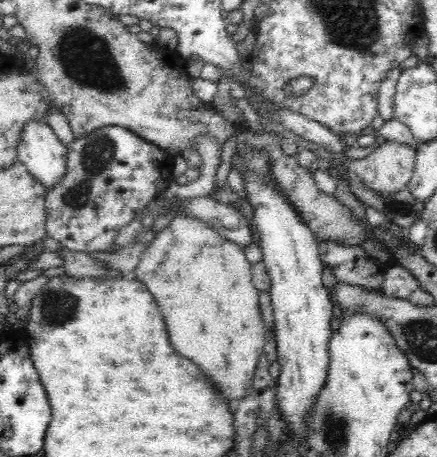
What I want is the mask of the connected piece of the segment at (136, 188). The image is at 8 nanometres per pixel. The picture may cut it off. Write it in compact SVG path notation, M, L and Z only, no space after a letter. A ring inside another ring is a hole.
M116 125L75 138L66 147L65 175L45 196L48 236L76 252L116 251L116 234L170 186L173 157Z

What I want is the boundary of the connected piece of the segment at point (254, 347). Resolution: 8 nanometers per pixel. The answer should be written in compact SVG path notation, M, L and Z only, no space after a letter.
M180 213L147 243L134 270L136 280L145 284L158 302L172 346L188 360L200 364L204 374L210 376L230 400L248 396L247 390L265 347L266 332L258 306L260 291L251 281L251 268L243 247L220 236L208 223Z

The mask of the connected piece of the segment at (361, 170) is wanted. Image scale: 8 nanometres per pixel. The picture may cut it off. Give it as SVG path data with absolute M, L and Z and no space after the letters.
M386 141L384 144L378 145L375 150L350 156L346 166L350 171L356 172L356 175L366 183L366 187L374 189L378 193L391 193L407 188L408 181L414 172L416 154L417 150L412 145L408 147L408 145L400 145L400 143Z

